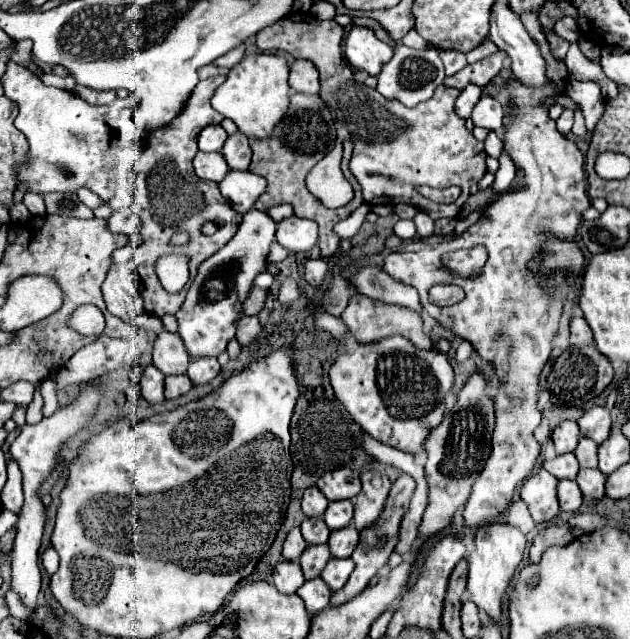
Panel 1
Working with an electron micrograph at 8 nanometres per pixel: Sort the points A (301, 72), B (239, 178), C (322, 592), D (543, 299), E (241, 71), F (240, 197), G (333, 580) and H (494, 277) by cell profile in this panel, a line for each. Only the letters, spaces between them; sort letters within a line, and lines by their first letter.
A
B F
C
D H
E
G

